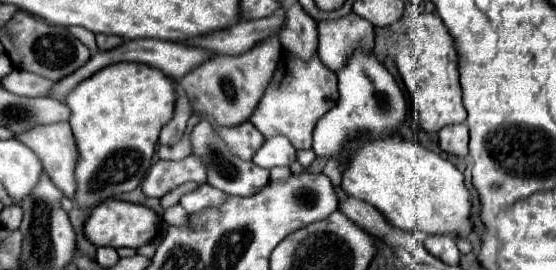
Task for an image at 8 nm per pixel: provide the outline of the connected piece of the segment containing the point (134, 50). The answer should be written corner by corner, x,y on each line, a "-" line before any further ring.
129,40
129,42
123,42
119,48
113,48
113,50
105,50
105,52
97,52
89,58
87,64
83,64
77,72
65,76
63,80
55,82
55,86
49,90
49,98
53,100
65,100
65,96
81,82
81,80
87,80
89,76
93,76
95,72
99,72
101,68
105,66
111,66
111,64
117,64
117,62
137,62
137,64
147,64
147,66
153,66
153,68
159,68
163,70
167,76
173,76
173,78
183,78
187,72
191,72
195,66
203,64
205,60
209,60
213,54
211,52
205,52
201,48
185,48
183,44
173,44
173,42
167,42
167,40

